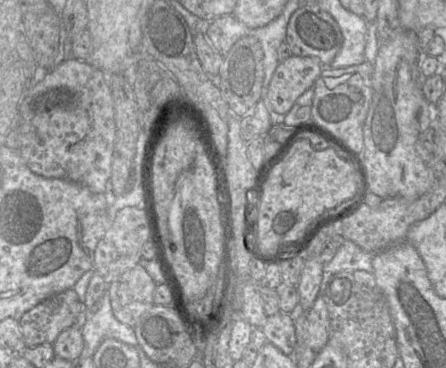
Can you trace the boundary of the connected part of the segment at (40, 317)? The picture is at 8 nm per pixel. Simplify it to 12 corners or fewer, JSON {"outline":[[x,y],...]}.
{"outline":[[72,288],[19,319],[26,347],[53,344],[83,310]]}

